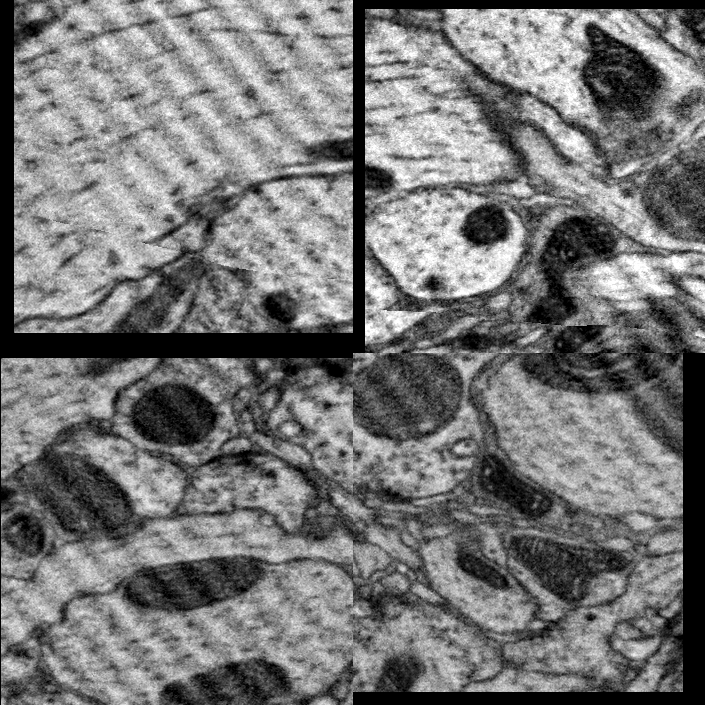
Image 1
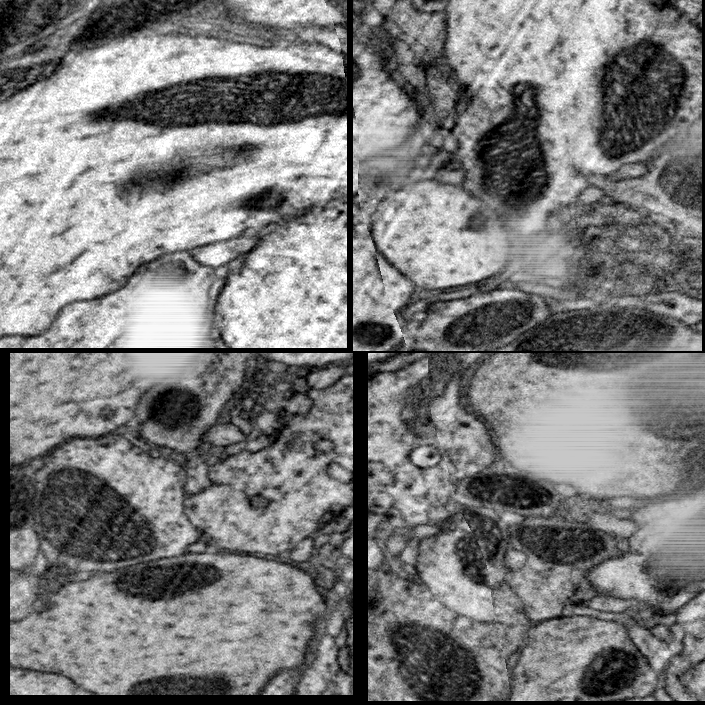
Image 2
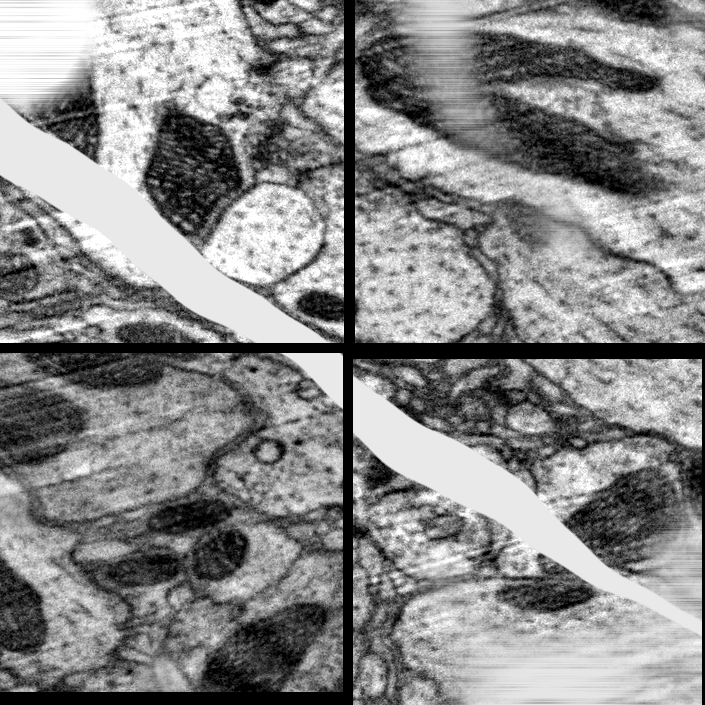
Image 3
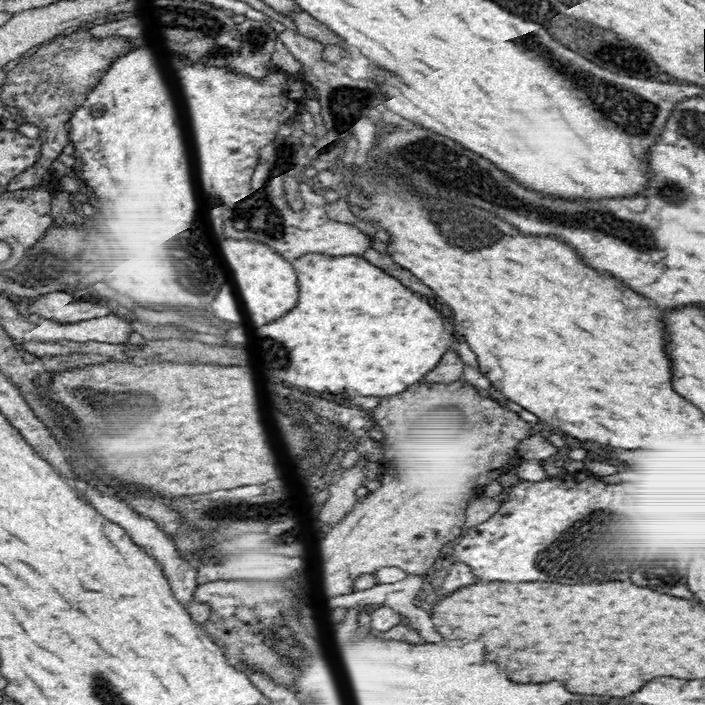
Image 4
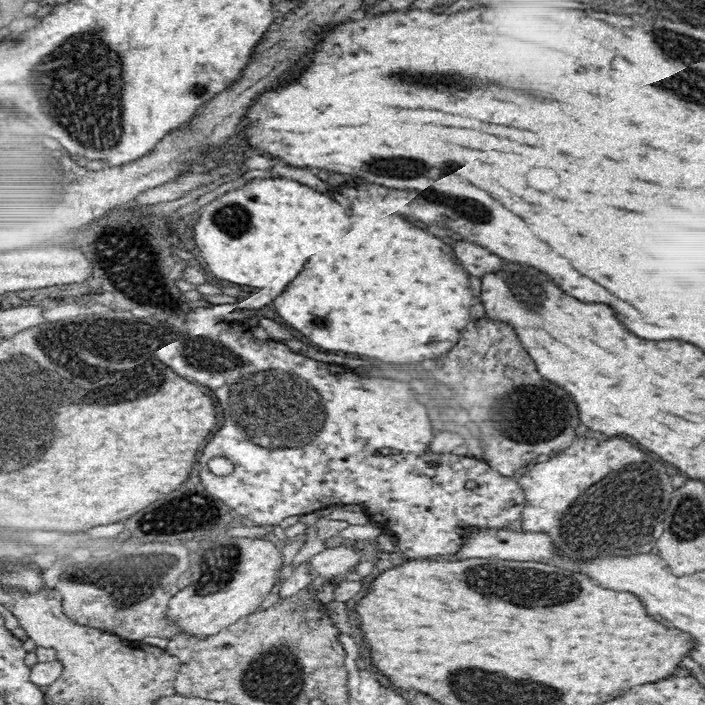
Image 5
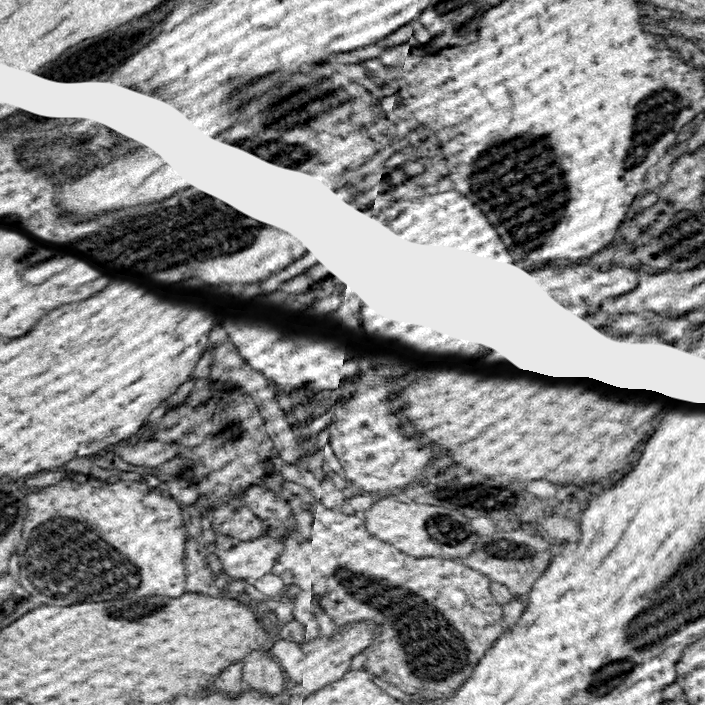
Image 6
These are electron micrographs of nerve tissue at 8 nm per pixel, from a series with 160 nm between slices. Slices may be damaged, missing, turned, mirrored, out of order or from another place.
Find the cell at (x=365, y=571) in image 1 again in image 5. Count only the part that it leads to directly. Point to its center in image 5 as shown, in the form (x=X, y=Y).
(x=333, y=562)

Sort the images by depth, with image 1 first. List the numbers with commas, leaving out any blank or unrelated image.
1, 5, 2, 3, 6, 4

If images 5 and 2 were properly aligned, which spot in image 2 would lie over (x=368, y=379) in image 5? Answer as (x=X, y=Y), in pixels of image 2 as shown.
(x=331, y=373)

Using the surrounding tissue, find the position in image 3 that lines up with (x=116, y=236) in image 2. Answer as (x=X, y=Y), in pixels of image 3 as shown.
(x=599, y=199)

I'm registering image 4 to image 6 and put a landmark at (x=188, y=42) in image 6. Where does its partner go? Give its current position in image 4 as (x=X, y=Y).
(x=522, y=23)

